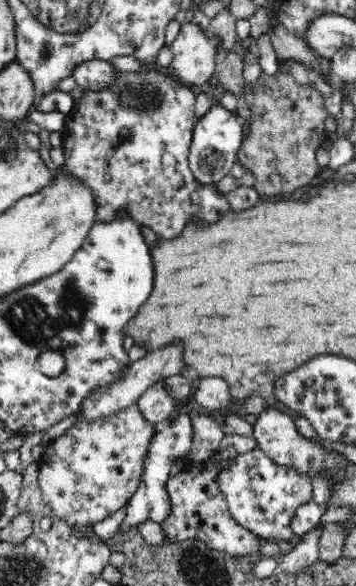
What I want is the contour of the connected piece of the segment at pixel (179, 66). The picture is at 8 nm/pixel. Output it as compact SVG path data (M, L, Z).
M188 19L185 24L180 24L179 35L173 40L170 45L173 52L172 66L177 74L178 81L189 86L203 85L214 76L216 67L215 41L203 30L199 25Z

